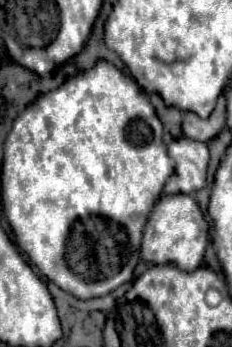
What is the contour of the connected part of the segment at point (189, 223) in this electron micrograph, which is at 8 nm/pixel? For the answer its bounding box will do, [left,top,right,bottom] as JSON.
[140,193,208,271]

